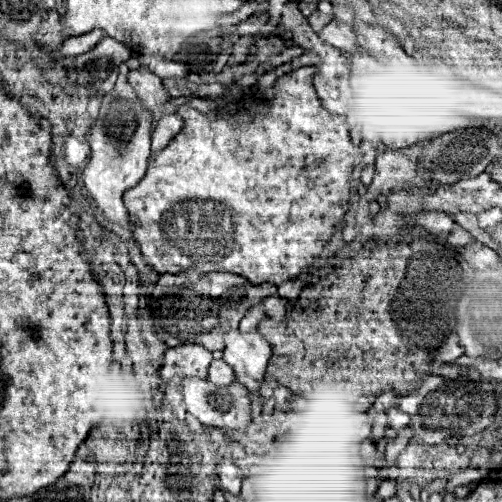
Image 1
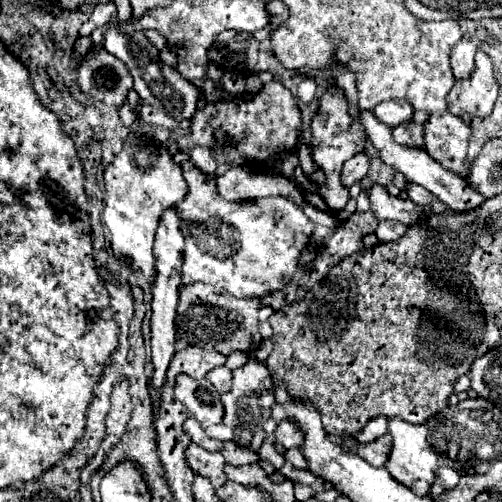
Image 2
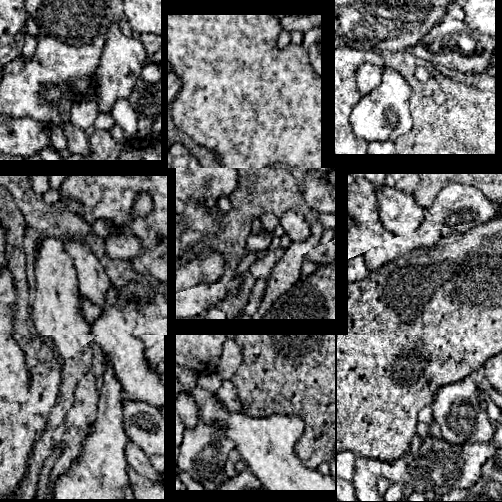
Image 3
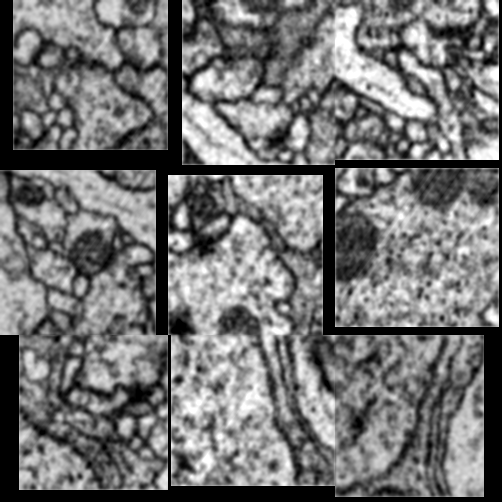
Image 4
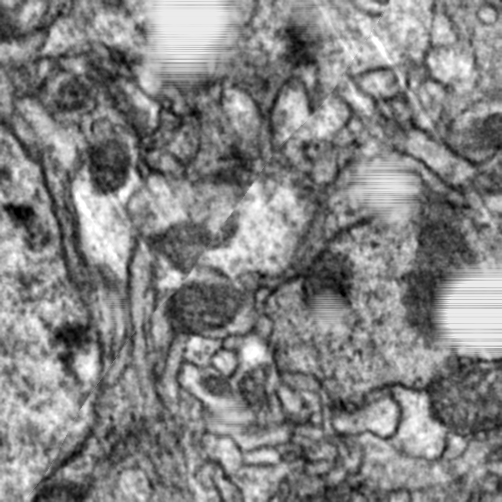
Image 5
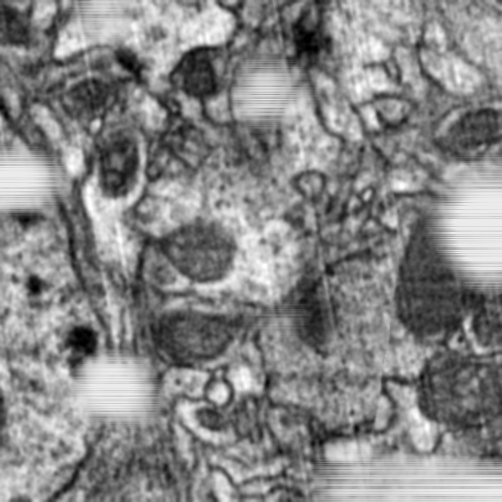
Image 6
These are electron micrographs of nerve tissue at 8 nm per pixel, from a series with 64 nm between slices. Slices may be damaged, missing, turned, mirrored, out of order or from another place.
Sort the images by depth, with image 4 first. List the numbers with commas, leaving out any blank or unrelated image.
4, 3, 2, 5, 6, 1

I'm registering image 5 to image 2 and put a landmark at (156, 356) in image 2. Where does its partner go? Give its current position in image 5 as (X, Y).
(157, 345)

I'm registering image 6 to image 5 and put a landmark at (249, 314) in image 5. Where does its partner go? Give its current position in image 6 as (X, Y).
(240, 346)

